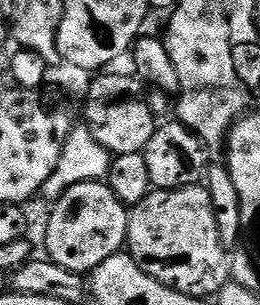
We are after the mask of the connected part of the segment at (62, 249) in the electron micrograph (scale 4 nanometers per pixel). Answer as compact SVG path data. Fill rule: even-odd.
M81 182L65 190L62 198L54 201L52 208L55 209L47 220L46 255L57 266L65 266L65 270L73 270L80 274L90 274L97 266L101 266L101 262L105 262L105 258L109 258L126 245L129 208L119 201L117 194L113 194L106 182Z

